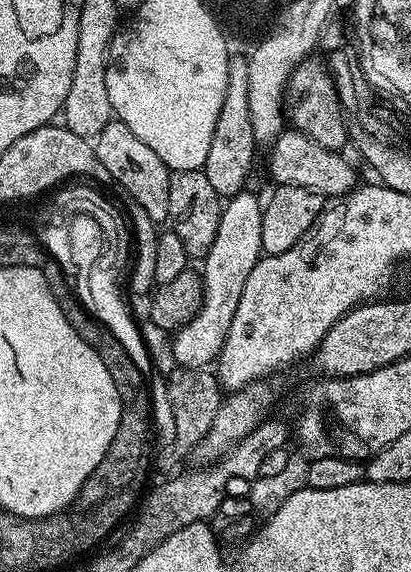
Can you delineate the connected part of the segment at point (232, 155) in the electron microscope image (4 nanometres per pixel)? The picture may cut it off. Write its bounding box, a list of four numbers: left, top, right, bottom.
[204,58,256,197]

